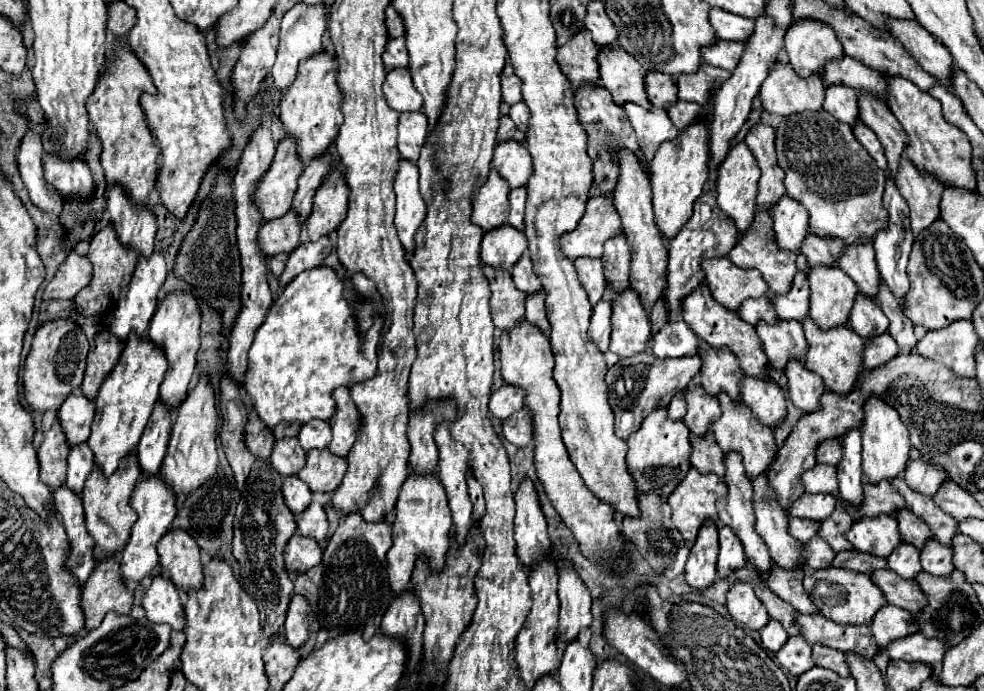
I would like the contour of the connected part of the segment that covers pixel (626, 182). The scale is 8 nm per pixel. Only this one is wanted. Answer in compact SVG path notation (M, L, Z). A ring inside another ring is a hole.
M616 151L618 157L618 185L614 189L614 207L622 219L622 229L628 237L628 245L632 251L632 263L630 263L630 287L638 291L640 301L646 309L654 305L654 301L660 297L662 289L666 287L666 265L668 265L668 251L662 243L662 235L654 223L652 213L652 189L650 189L650 175L640 167L640 161L632 151Z

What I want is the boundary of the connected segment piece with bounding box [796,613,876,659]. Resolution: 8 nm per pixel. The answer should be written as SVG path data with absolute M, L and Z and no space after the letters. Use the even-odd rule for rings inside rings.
M796 613L796 625L806 643L822 643L840 651L856 651L868 659L876 653L876 641L870 635L868 625L840 625L818 615Z

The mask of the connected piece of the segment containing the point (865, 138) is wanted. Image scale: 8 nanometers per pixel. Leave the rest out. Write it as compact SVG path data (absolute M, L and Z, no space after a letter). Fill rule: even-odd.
M856 121L856 123L852 125L852 131L854 131L858 143L860 143L860 145L872 155L872 159L876 161L876 165L882 167L882 169L888 169L888 163L886 163L886 157L884 157L882 145L878 143L876 135L874 135L872 131L868 131L868 127L866 127L864 123L860 123L860 121Z

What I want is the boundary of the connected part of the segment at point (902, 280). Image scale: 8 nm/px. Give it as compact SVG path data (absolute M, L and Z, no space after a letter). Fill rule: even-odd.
M886 181L886 191L884 191L884 207L888 209L888 227L884 227L884 231L878 231L874 235L874 249L876 249L876 265L878 271L882 275L882 279L888 283L888 287L892 289L892 293L898 297L900 305L902 305L902 297L906 295L910 283L908 283L908 275L906 275L906 265L908 265L908 253L914 241L912 229L910 229L910 221L908 221L908 205L904 201L904 197L896 191L896 185L892 181Z

